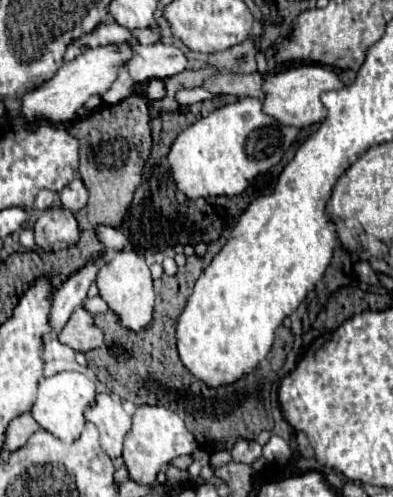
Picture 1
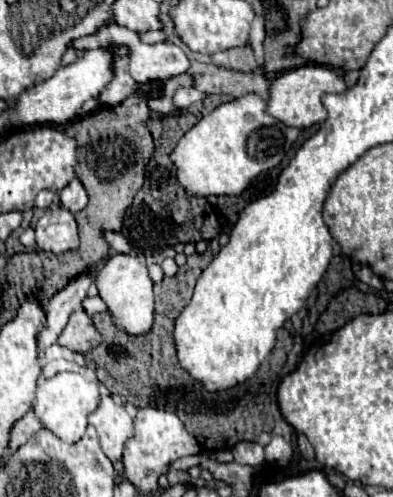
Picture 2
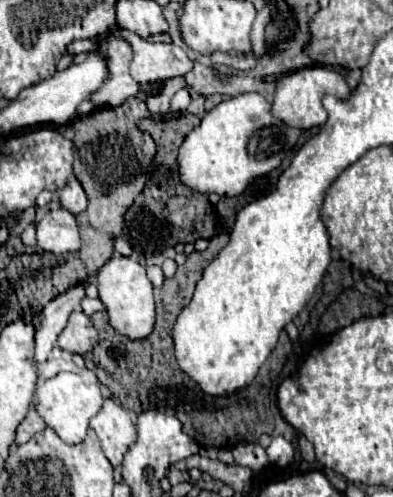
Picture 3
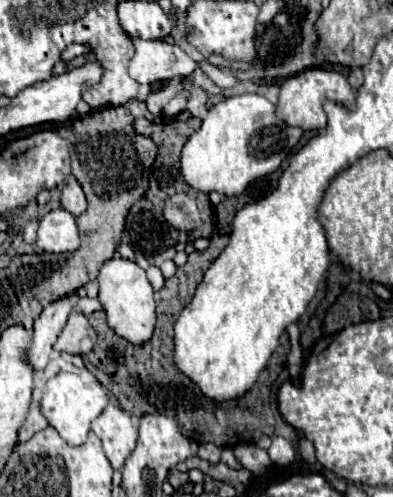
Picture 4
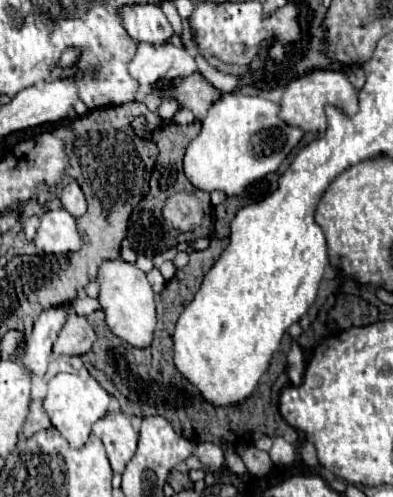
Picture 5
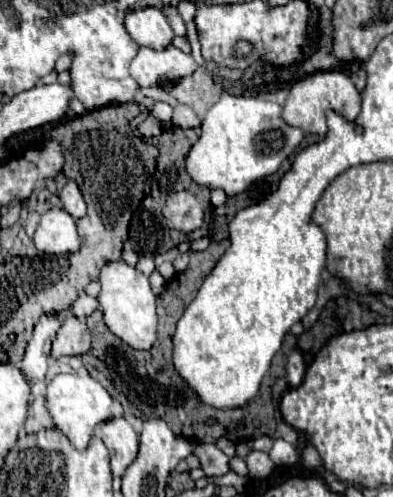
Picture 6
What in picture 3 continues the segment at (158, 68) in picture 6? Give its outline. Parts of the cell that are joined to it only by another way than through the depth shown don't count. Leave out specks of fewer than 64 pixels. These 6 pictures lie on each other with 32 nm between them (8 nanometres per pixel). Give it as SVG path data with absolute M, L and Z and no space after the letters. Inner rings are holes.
M122 28L118 34L132 44L134 58L130 62L130 76L140 84L186 76L194 68L194 62L176 44L148 42Z

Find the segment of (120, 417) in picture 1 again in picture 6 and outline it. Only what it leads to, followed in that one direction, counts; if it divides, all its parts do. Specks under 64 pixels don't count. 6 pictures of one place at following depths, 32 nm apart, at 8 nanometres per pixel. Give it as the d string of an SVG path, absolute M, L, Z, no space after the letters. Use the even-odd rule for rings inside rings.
M112 418L100 426L96 426L96 436L102 438L110 452L110 464L112 474L116 478L122 478L128 464L136 460L138 452L138 434L124 418Z

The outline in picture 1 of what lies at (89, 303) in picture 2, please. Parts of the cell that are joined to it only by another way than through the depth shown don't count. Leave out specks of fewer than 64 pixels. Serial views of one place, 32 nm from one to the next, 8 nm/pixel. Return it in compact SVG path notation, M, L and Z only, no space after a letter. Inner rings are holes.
M96 296L96 298L88 298L88 300L84 302L84 308L86 308L90 314L98 314L98 312L106 312L106 310L108 310L108 304L106 304L100 296Z

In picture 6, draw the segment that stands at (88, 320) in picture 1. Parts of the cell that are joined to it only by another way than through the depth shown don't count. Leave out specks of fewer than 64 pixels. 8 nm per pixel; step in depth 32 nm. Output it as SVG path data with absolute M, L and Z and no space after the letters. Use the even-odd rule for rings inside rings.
M70 312L64 316L64 324L60 326L60 332L56 334L56 340L52 342L52 356L80 356L90 350L92 334L86 328L84 320L78 320Z

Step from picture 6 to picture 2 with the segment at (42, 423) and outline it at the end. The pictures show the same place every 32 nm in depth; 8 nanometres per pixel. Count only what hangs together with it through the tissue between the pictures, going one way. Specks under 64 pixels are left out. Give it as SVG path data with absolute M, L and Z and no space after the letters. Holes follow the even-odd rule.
M28 410L28 414L18 420L12 428L12 440L10 440L10 450L16 450L18 446L26 444L28 438L32 438L38 430L42 430L44 426L40 424L40 420L36 420L36 414L32 410Z

